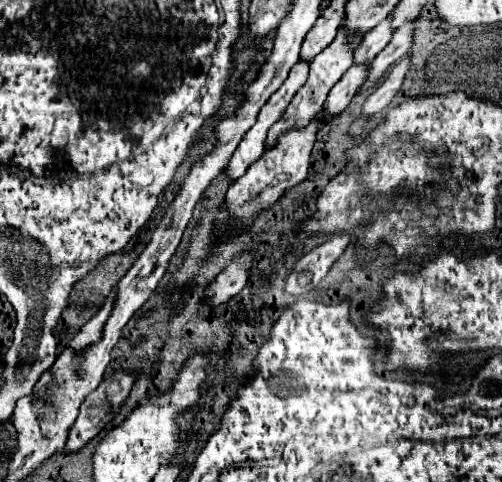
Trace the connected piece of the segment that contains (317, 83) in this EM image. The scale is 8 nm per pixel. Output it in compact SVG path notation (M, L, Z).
M336 35L336 39L322 51L318 53L312 61L310 61L310 71L308 71L308 79L306 83L296 91L296 95L292 97L290 105L286 107L286 111L282 113L282 117L268 129L268 135L266 135L266 149L272 149L276 143L278 143L278 137L290 129L304 129L314 117L316 113L322 109L326 97L328 97L328 91L334 87L334 83L340 81L340 77L350 69L352 65L352 49L356 49L356 43L358 41L352 41L352 45L346 45L348 41L344 41L344 37Z

